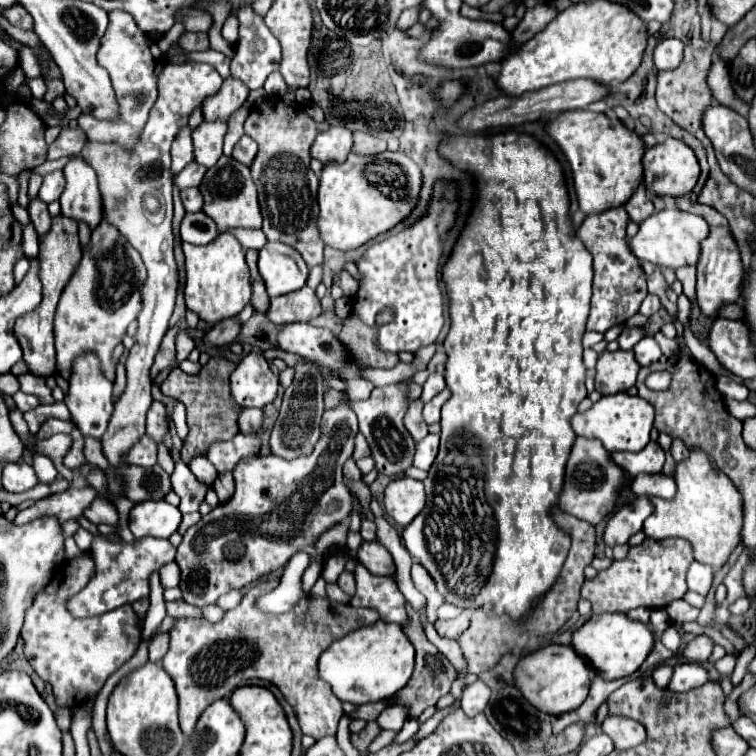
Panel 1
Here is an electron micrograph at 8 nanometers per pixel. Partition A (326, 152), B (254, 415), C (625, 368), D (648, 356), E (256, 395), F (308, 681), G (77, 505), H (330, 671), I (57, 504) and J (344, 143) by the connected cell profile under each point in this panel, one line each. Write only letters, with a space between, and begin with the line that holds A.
A J
B
C
D
E
F
G I
H

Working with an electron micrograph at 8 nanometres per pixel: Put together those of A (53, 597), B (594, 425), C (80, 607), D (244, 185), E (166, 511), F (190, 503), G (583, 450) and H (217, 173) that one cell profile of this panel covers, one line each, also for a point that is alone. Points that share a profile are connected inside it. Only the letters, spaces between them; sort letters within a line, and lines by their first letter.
A
B
C
D H
E
F
G

